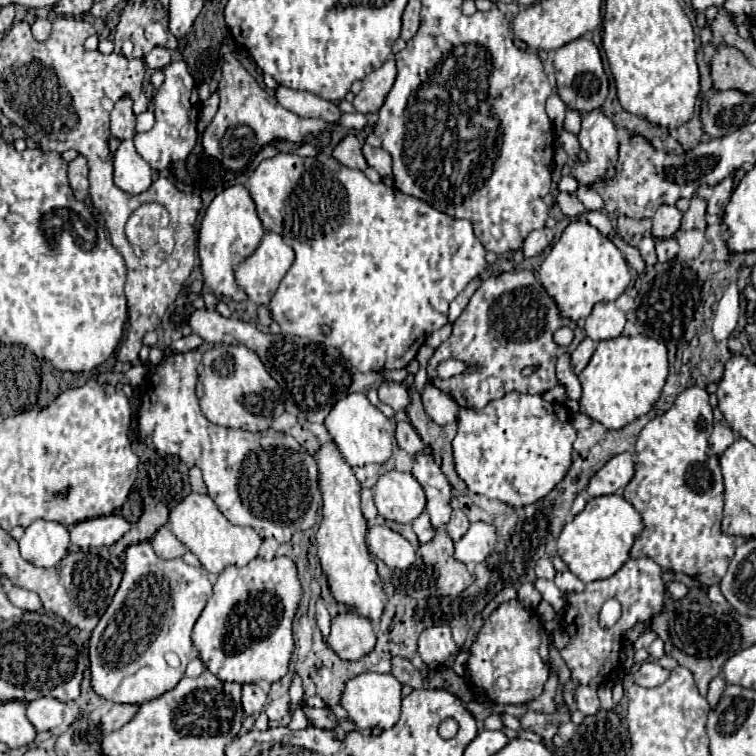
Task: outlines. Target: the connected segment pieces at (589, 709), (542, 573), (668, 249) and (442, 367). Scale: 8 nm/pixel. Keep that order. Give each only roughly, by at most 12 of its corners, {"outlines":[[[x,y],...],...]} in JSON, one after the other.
{"outlines":[[[597,688],[575,690],[577,710],[593,716],[601,710]],[[549,558],[535,566],[537,578],[553,580],[557,574]],[[675,238],[657,240],[659,262],[673,260],[679,252]],[[449,359],[437,367],[438,376],[448,379],[456,374],[471,372],[475,366]]]}

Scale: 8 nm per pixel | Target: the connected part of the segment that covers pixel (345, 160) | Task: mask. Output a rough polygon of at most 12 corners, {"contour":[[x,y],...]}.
{"contour":[[347,136],[333,150],[347,168],[365,170],[357,136]]}

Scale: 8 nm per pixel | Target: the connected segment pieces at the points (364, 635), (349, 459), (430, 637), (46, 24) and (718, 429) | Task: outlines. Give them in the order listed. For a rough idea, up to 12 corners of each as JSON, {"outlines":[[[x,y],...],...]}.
{"outlines":[[[345,612],[333,618],[329,644],[341,660],[373,652],[367,618]],[[349,394],[325,426],[351,468],[391,458],[393,422]],[[431,626],[419,636],[423,664],[437,668],[455,652],[449,626]],[[37,18],[31,26],[37,40],[47,40],[51,32],[49,18]],[[717,422],[709,438],[711,450],[719,456],[735,442],[733,430]]]}

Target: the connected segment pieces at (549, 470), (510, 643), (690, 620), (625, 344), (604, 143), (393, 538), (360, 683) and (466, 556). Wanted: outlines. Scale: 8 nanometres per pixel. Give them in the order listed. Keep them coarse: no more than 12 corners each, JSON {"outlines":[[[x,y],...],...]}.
{"outlines":[[[509,392],[461,408],[455,472],[511,508],[571,466],[571,414]],[[501,604],[471,644],[467,676],[497,704],[543,694],[541,622]],[[701,590],[671,600],[649,630],[701,696],[743,648],[741,624]],[[601,340],[579,374],[583,412],[621,430],[659,400],[667,348]],[[603,112],[583,116],[577,138],[587,152],[571,166],[577,182],[613,180],[619,148]],[[371,526],[367,546],[393,570],[415,560],[415,548],[387,526]],[[359,674],[341,706],[359,730],[399,720],[401,684],[391,674]],[[475,522],[455,542],[463,564],[485,562],[497,544],[497,530]]]}

